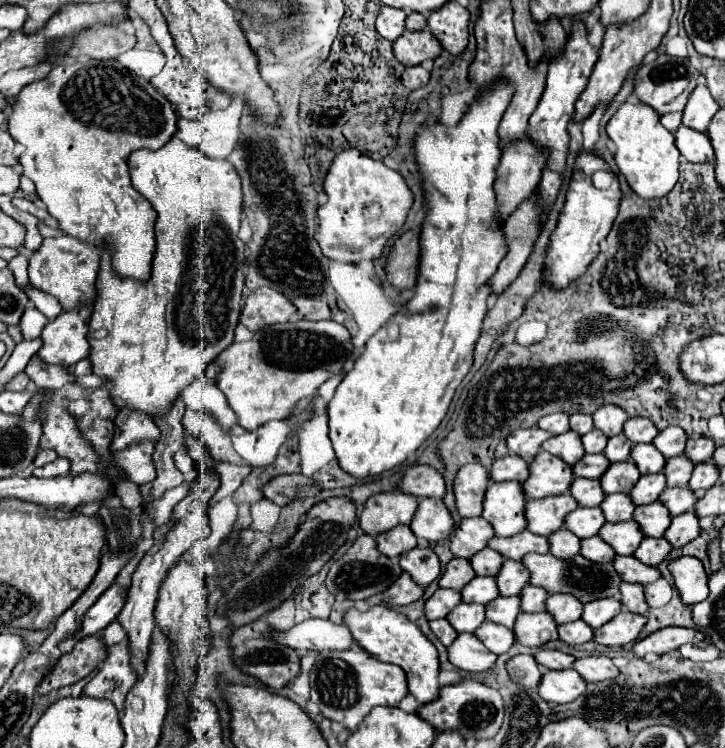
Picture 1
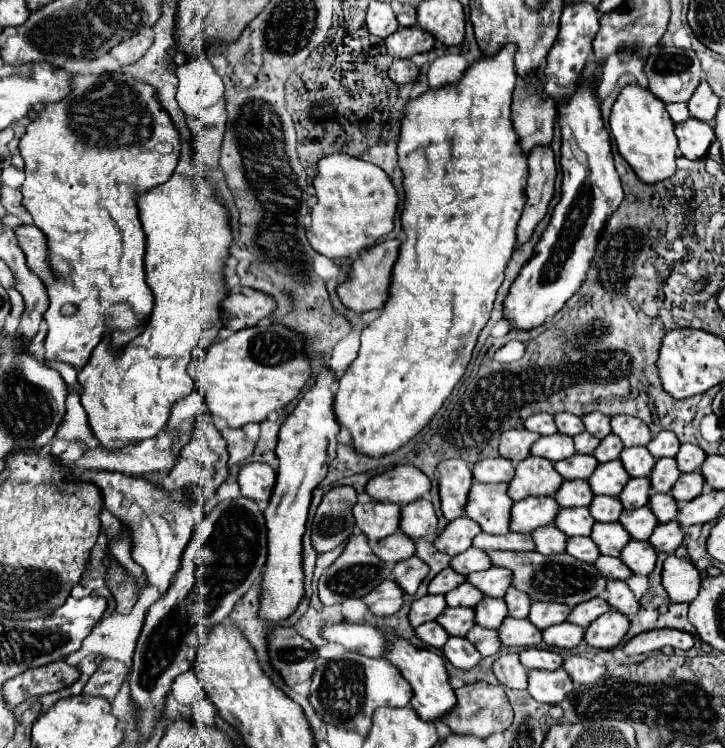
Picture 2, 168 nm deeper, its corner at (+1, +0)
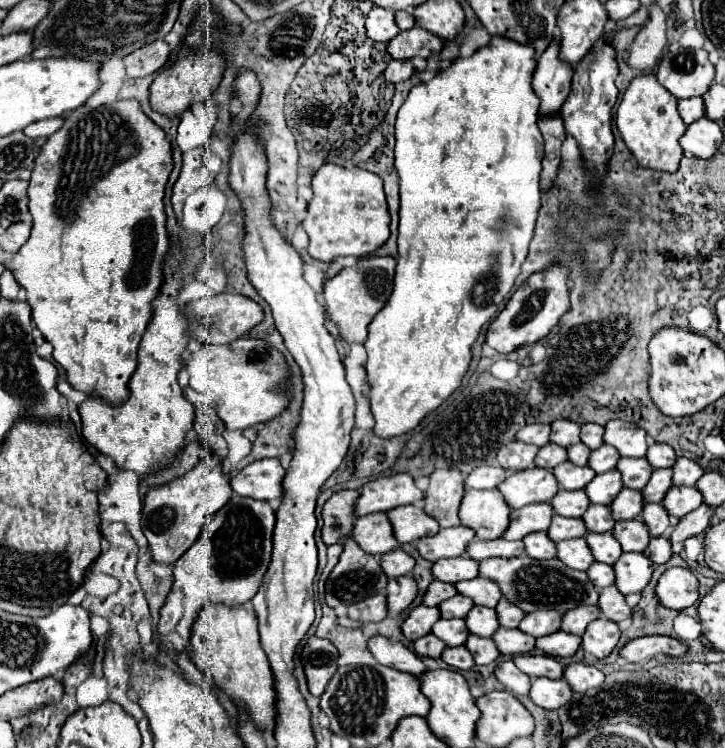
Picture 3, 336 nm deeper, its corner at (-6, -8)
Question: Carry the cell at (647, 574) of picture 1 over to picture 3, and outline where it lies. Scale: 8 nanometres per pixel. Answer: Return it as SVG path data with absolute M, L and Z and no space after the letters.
M594 562L586 570L586 574L596 584L596 588L604 588L604 586L612 586L614 584L614 568L612 566L606 566L602 562Z

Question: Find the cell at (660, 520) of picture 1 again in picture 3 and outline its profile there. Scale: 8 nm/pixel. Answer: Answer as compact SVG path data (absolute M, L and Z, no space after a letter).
M640 518L616 522L612 534L622 544L624 552L644 552L646 544L650 542L650 530L646 528L646 524L642 524Z

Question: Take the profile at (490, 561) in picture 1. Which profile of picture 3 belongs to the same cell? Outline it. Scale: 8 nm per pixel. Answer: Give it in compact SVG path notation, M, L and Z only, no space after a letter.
M458 556L458 558L442 558L434 562L432 574L436 580L456 584L460 580L472 580L478 576L478 562L470 560L470 556Z

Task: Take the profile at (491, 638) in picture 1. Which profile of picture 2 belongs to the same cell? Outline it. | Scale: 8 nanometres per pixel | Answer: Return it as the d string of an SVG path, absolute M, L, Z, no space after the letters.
M473 626L467 636L465 636L477 650L481 656L493 656L501 650L501 644L499 644L499 636L495 630L489 630L489 628L479 628L479 626Z

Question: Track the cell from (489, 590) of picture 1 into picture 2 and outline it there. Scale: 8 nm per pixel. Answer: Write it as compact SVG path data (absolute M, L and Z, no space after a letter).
M459 584L455 590L445 594L447 606L465 606L465 608L473 608L479 600L483 598L483 594L477 588L471 588L471 584Z

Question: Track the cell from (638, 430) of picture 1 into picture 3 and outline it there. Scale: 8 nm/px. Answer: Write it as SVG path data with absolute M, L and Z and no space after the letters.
M610 420L606 424L604 442L618 448L620 456L630 456L630 458L642 458L646 456L648 450L646 430L638 428L638 424L634 422L624 422L624 420Z

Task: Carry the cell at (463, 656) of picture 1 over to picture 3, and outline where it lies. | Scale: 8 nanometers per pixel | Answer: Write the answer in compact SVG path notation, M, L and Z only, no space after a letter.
M458 646L458 648L446 648L442 652L442 660L456 668L456 670L472 670L476 664L474 664L474 658L470 656L470 650L466 646Z

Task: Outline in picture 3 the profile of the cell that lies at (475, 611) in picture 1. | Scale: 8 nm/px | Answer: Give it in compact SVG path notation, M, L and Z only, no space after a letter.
M462 618L452 620L438 620L432 628L432 632L446 644L446 646L462 646L470 632L466 632L466 622Z

